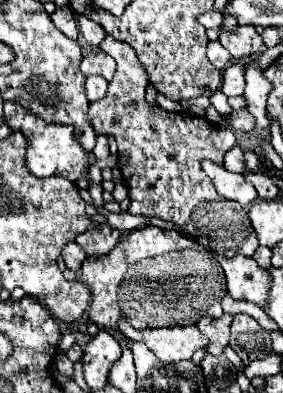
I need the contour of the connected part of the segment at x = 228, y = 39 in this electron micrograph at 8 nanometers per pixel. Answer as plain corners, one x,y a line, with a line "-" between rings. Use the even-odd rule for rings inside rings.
241,26
237,28
237,32
221,32
219,40
233,58
243,58
243,56
255,58
265,50
263,40
253,26

